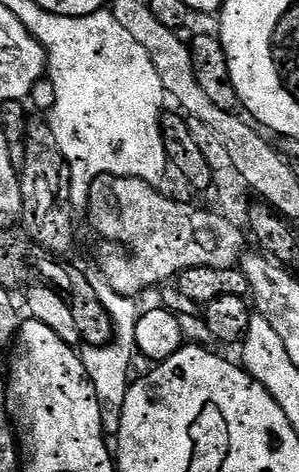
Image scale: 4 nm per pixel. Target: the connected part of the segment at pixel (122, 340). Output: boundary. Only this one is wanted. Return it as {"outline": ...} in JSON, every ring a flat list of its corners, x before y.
{"outline":[[104,277,93,279,93,288,99,297,99,301,107,309,107,313,113,322,113,340,103,347,91,347,88,345,80,348,79,354,83,365,89,374,91,385,95,385,95,393,99,397,101,406,101,424,106,436,115,437,119,433,119,425,123,421,123,401,129,392,131,374,129,366,133,363,135,356,135,325,139,314,138,300,136,298,120,295,114,287,107,282]]}

